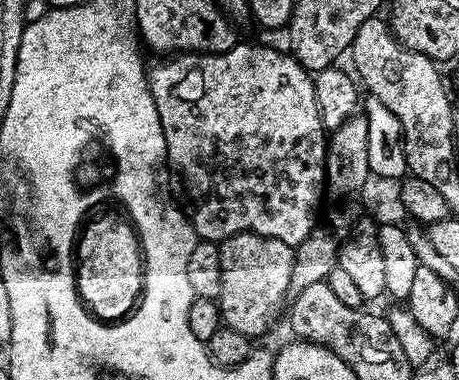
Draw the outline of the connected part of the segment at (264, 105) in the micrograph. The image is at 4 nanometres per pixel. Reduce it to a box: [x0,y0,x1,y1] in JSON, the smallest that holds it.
[147,41,326,248]

